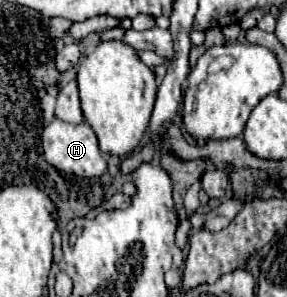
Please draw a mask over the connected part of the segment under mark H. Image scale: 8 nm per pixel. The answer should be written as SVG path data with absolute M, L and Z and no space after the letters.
M53 119L45 127L41 141L43 141L45 161L51 163L63 175L75 175L75 177L85 177L85 179L101 179L107 173L107 161L103 159L101 151L99 151L97 135L87 123L73 125L73 123L65 123L61 119Z

